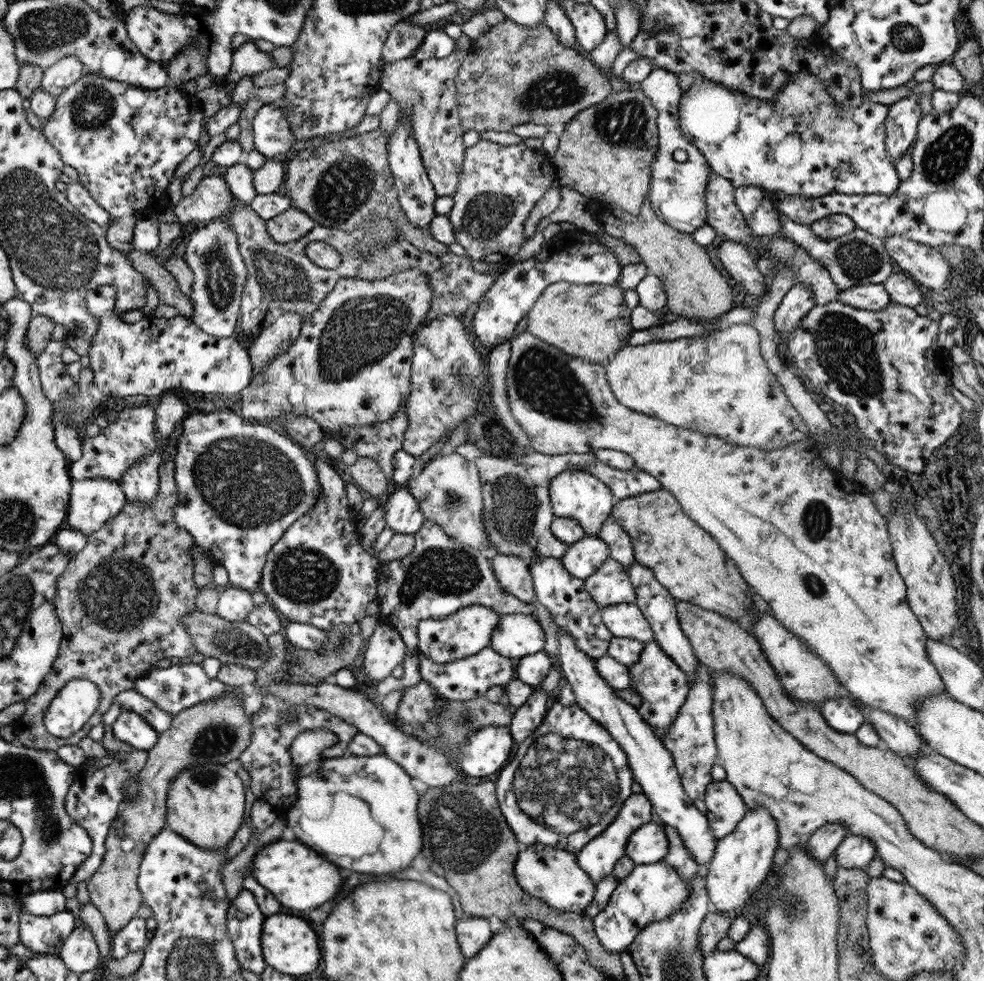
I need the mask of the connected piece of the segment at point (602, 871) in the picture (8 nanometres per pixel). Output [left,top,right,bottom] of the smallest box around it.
[576,792,652,885]

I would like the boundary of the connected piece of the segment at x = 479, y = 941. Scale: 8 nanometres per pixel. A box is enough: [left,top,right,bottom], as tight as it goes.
[455,917,492,958]

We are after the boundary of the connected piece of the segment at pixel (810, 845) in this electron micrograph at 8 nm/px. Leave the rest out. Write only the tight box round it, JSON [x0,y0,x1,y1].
[803,823,850,862]

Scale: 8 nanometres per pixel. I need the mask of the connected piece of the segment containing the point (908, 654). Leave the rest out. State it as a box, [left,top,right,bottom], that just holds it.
[504,331,946,725]

